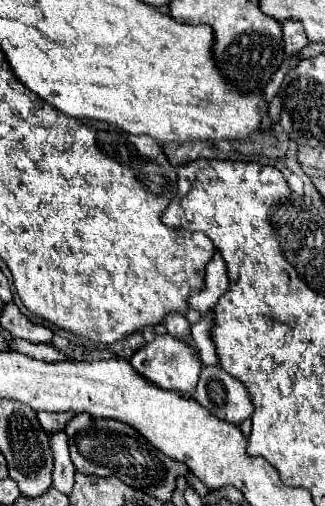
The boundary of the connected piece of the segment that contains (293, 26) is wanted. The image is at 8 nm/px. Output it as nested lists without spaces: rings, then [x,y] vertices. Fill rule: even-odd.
[[[296,20],[282,22],[282,38],[284,38],[284,50],[288,56],[298,54],[308,44],[304,28]]]

